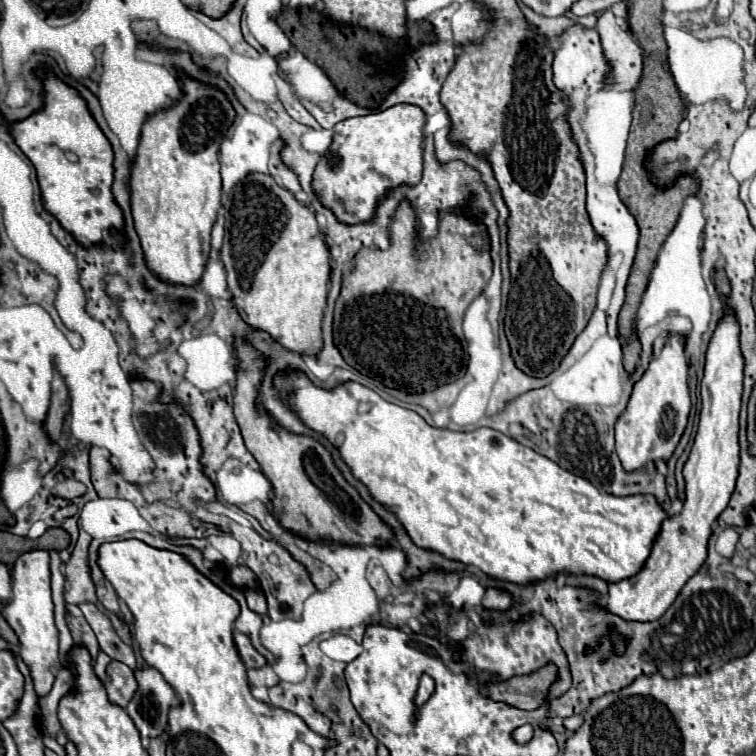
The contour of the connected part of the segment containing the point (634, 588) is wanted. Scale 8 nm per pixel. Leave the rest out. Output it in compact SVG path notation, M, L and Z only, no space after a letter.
M728 313L726 317L720 319L712 339L710 339L710 347L706 351L706 367L704 367L704 379L700 385L700 395L702 395L702 409L700 409L700 423L698 423L698 431L696 431L696 439L690 451L690 457L684 465L684 483L686 483L686 497L684 497L684 505L680 513L668 515L668 519L664 519L662 527L660 527L660 535L656 535L656 543L652 545L652 551L644 563L644 567L632 575L632 579L622 579L620 583L612 583L610 585L610 599L608 599L608 609L624 619L632 619L632 621L654 621L660 619L664 615L664 611L672 605L672 601L676 599L678 591L682 589L682 585L702 567L706 553L708 553L708 539L712 535L712 523L718 519L718 515L726 509L732 491L736 487L736 479L738 479L738 465L740 465L740 445L738 445L738 413L740 413L740 397L742 397L742 367L744 367L744 359L740 353L740 345L738 345L738 323L732 317L732 313Z

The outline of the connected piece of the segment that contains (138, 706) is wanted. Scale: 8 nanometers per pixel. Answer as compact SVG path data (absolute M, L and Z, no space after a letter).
M142 667L136 669L136 681L138 689L132 701L126 707L126 713L136 723L140 735L144 741L160 737L162 733L168 733L168 711L172 707L180 705L180 699L176 699L176 693L164 677L152 669Z

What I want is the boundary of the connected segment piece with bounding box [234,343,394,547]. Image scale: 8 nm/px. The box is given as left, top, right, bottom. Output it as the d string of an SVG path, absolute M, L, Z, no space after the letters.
M238 345L240 371L236 377L234 415L240 425L244 443L254 459L260 463L262 473L268 477L274 489L274 513L282 527L304 533L312 539L328 537L338 543L356 545L388 545L392 541L392 529L380 521L380 517L360 499L358 491L350 487L340 471L334 467L330 453L306 435L294 435L278 427L270 417L254 407L256 387L260 383L260 369L264 361L250 345Z

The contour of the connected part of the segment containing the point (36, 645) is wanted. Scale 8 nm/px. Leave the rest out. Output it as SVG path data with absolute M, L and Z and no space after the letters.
M26 551L16 559L12 569L14 579L14 597L12 603L4 609L4 619L16 631L20 647L18 655L28 665L30 677L34 683L34 691L38 697L46 697L54 685L52 669L60 669L58 655L58 631L54 625L54 605L50 593L50 567L48 567L48 551Z

